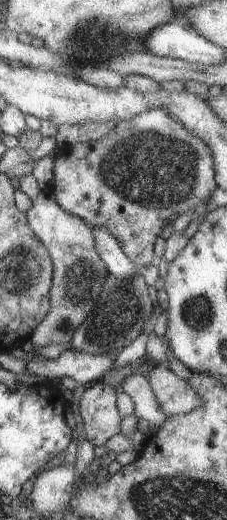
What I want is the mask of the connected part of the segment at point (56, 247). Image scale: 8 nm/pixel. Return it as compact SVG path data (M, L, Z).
M39 192L25 212L32 232L43 242L52 261L49 291L49 311L37 324L28 341L33 347L69 343L75 328L93 309L103 290L107 268L94 248L94 237L87 224L78 217L64 212L53 196Z

